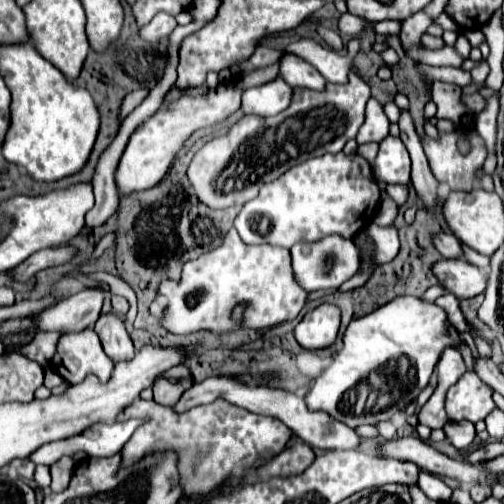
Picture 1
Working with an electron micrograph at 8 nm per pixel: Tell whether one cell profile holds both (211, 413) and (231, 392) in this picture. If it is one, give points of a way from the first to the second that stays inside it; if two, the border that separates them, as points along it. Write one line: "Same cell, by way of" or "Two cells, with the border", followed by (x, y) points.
Two cells, with the border (172, 407), (174, 412), (183, 414), (193, 407), (211, 404), (216, 400), (222, 399), (234, 406), (252, 411), (254, 414), (271, 416), (279, 420)

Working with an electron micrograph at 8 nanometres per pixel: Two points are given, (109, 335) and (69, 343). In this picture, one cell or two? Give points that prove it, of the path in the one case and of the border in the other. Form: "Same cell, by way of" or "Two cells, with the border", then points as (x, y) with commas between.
Two cells, with the border (93, 328), (102, 343), (104, 352), (115, 365)

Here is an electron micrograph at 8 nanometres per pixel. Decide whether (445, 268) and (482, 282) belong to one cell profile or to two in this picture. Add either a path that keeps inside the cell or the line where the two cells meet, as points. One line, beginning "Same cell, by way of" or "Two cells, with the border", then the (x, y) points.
Same cell, by way of (463, 278)

